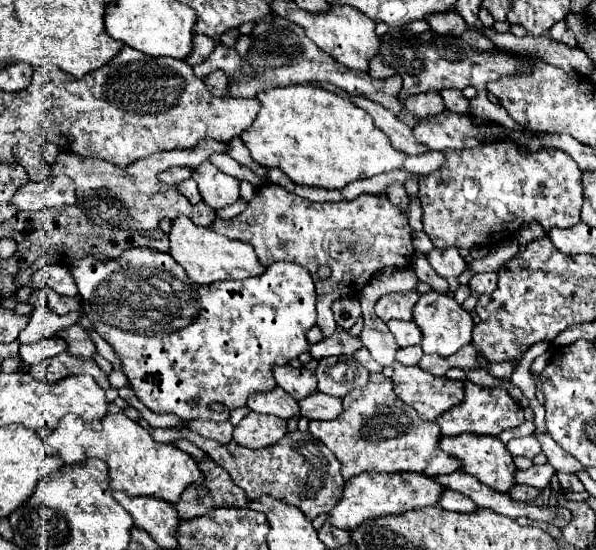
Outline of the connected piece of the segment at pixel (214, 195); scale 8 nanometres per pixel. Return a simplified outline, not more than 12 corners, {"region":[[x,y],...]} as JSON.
{"region":[[209,161],[193,169],[203,201],[213,209],[239,199],[239,179]]}

